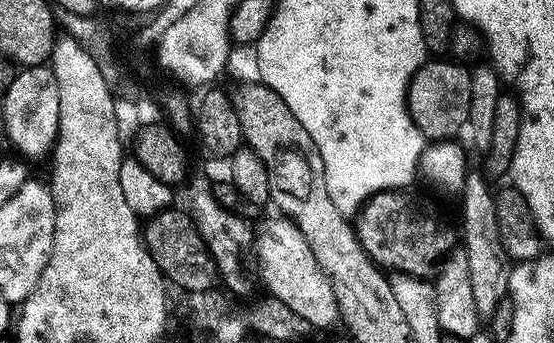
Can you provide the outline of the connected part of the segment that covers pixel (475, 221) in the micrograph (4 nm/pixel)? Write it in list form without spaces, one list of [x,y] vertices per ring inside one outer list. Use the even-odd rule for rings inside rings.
[[[471,173],[467,177],[466,186],[460,195],[463,230],[461,233],[464,235],[464,246],[466,242],[464,253],[469,260],[469,271],[472,274],[472,292],[476,301],[477,314],[486,324],[492,320],[500,303],[509,297],[514,263],[504,252],[504,244],[500,244],[500,224],[496,221],[494,203],[495,191],[493,189],[490,191],[491,183],[481,173],[479,174]]]

